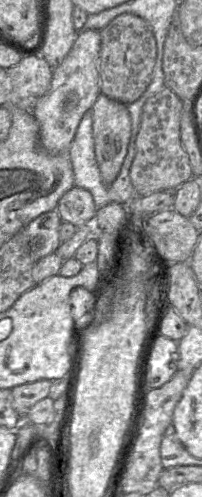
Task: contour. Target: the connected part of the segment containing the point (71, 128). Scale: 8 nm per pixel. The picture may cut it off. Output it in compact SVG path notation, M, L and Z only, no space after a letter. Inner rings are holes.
M98 30L78 31L78 37L65 59L53 69L51 87L32 110L39 125L41 147L50 154L67 154L84 114L100 95L99 55L101 35Z

